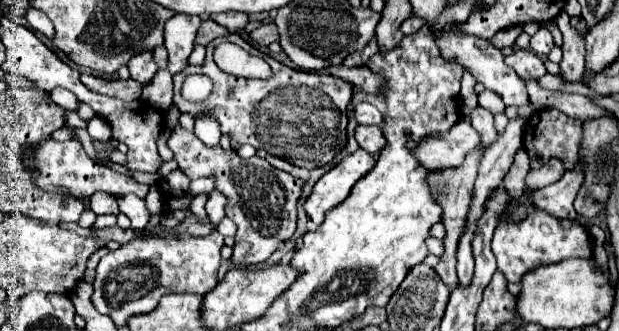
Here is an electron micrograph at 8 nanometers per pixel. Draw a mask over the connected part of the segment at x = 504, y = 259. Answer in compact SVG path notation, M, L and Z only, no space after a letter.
M532 209L532 213L522 223L506 223L496 227L492 239L492 253L496 255L498 269L506 275L510 283L520 283L524 273L542 267L560 263L568 257L592 257L592 241L588 229L580 221L556 219L540 209Z

